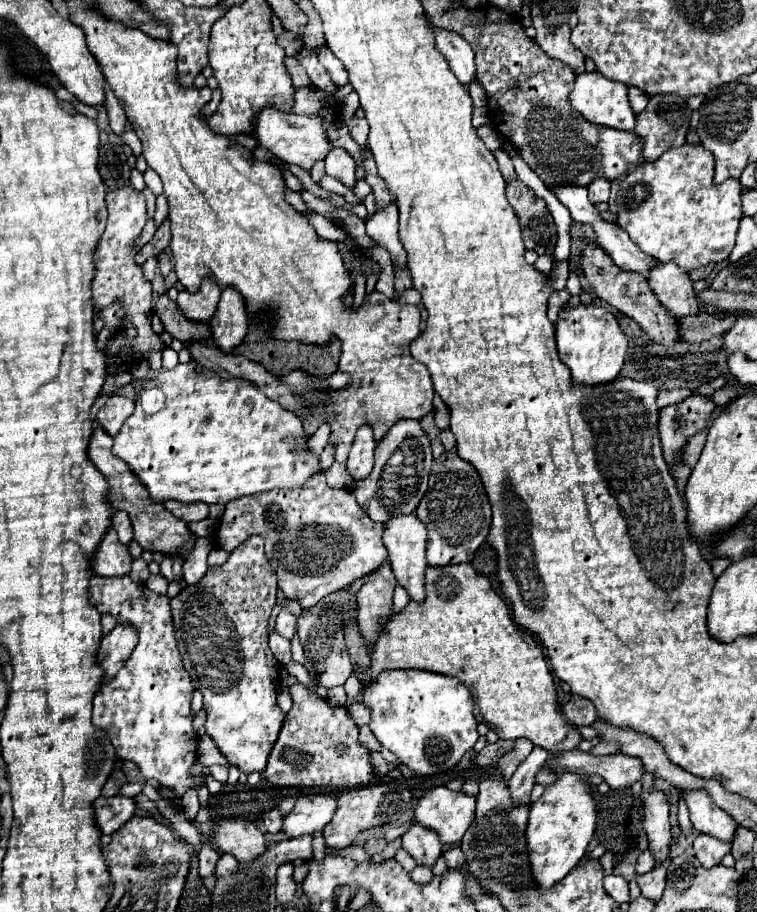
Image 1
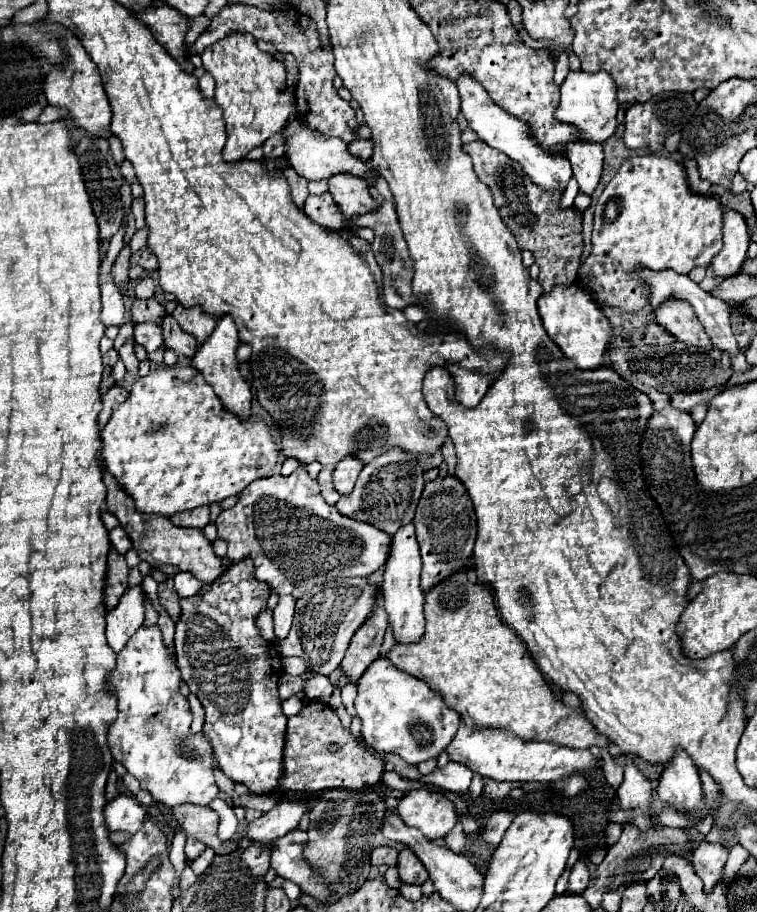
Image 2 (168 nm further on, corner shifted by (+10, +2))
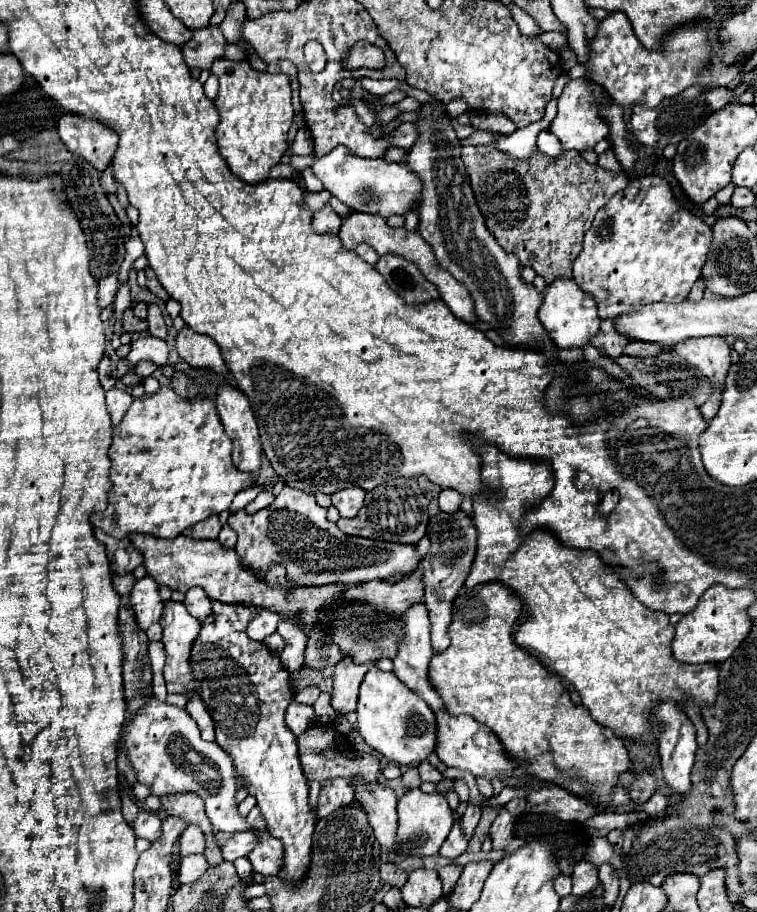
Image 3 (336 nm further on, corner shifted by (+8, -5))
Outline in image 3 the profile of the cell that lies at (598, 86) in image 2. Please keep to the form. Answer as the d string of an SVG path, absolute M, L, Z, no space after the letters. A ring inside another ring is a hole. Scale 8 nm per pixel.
M574 79L574 81L566 83L566 87L558 99L556 119L550 125L550 131L558 137L564 151L568 151L568 149L576 149L576 151L594 149L594 145L598 141L606 139L608 123L604 123L604 119L600 117L600 109L602 109L602 103L598 101L600 93L602 93L602 87L588 83L586 79Z

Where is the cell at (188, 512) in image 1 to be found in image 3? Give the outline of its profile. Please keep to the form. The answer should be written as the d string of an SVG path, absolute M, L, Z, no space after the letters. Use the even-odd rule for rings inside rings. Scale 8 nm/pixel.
M214 515L214 517L208 517L208 519L196 523L194 527L186 529L184 535L192 537L192 539L218 539L220 529L222 529L222 525L218 521L218 515Z

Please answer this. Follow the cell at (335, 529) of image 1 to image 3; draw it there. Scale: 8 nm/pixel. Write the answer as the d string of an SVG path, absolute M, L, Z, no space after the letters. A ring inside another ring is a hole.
M284 485L270 507L254 515L246 515L244 509L232 511L228 525L238 533L236 551L246 567L266 575L274 563L282 563L288 569L288 581L292 585L358 585L372 579L410 575L422 561L414 545L368 541L340 533L326 519L326 509L314 501L312 493L300 493L298 489L288 489L288 485Z

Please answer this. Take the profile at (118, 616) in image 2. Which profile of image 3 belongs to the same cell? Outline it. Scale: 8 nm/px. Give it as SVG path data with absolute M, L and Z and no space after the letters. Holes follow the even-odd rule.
M146 575L140 581L136 581L136 585L134 585L132 593L130 593L130 603L132 603L132 609L136 613L138 627L142 631L146 631L162 615L164 601L162 601L162 597L158 593L158 587L160 585L150 575Z

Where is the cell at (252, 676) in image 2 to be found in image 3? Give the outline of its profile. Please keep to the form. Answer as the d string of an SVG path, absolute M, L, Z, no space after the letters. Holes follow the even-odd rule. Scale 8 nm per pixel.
M214 601L212 607L212 617L202 623L200 637L196 637L192 645L192 669L196 677L200 677L200 695L216 723L216 743L232 757L236 773L246 781L248 793L258 799L258 807L268 823L270 835L280 839L284 845L284 865L278 877L286 883L300 881L310 867L316 811L308 801L308 781L300 767L296 737L284 723L284 713L292 701L290 673L284 669L278 655L274 655L264 643L252 641L246 635L246 627L252 617L258 615L258 609L246 605L226 605L218 601Z

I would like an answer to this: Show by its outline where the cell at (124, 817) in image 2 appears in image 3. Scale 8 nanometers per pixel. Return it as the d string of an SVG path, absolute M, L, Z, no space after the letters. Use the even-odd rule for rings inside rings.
M140 811L132 827L134 827L136 837L142 837L142 839L148 839L148 841L156 841L162 833L160 817L156 813L150 813L150 811Z

